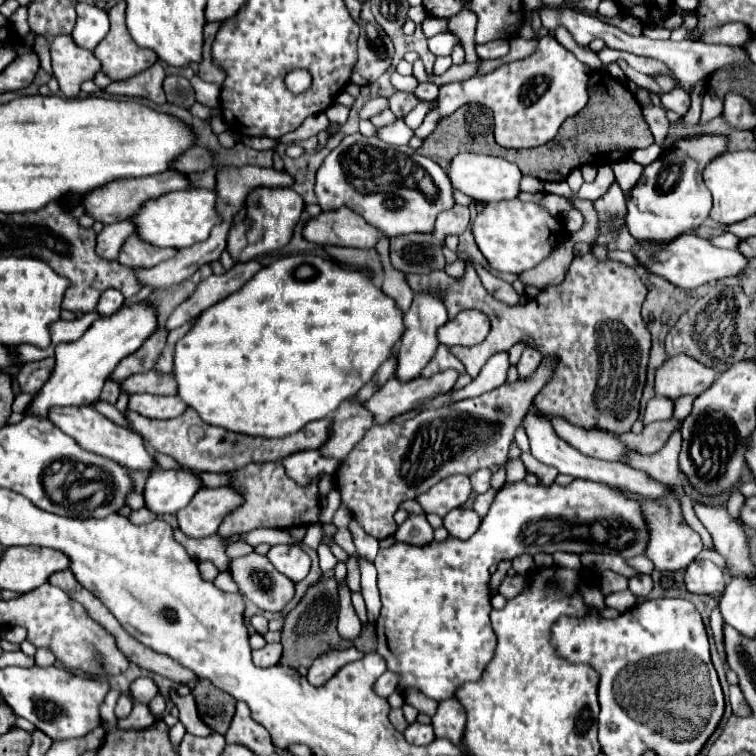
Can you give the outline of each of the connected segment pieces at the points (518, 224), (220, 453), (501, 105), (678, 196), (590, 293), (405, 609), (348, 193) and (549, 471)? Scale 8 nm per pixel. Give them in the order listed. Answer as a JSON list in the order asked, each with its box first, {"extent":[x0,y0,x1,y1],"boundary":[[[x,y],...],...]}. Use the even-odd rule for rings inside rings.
[{"extent":[471,198,565,274],"boundary":[[[519,198],[505,202],[489,202],[485,210],[479,212],[477,218],[473,220],[471,230],[489,266],[497,272],[513,274],[521,274],[525,270],[535,268],[539,262],[543,262],[547,256],[555,252],[557,242],[561,242],[565,236],[563,222],[551,216],[547,208],[539,206],[537,202],[521,202]]]},{"extent":[125,408,331,472],"boundary":[[[187,408],[179,418],[171,418],[171,420],[151,420],[151,418],[139,416],[133,410],[127,410],[125,418],[129,426],[143,436],[145,444],[151,450],[175,458],[183,468],[193,472],[231,472],[251,462],[277,462],[293,452],[319,448],[327,440],[327,428],[331,422],[329,418],[323,418],[307,424],[307,430],[299,430],[291,436],[263,438],[263,436],[233,432],[221,426],[209,426],[207,422],[201,420],[201,416],[193,408]]]},{"extent":[415,36,589,148],"boundary":[[[543,36],[539,40],[537,50],[523,60],[513,60],[507,62],[499,68],[495,68],[489,74],[481,74],[481,76],[473,76],[469,80],[463,82],[451,82],[451,84],[443,84],[439,88],[439,96],[433,100],[435,106],[427,112],[423,124],[415,130],[415,136],[419,138],[427,138],[439,124],[441,118],[447,118],[449,114],[453,114],[455,110],[459,110],[463,104],[483,104],[487,108],[493,110],[495,116],[495,140],[505,146],[505,148],[535,148],[541,144],[547,144],[549,140],[553,140],[561,128],[561,124],[565,122],[565,118],[575,116],[585,104],[587,104],[587,78],[589,78],[589,66],[579,62],[575,58],[575,54],[567,48],[563,48],[555,38],[551,36]]]},{"extent":[627,136,727,244],"boundary":[[[691,136],[679,140],[675,148],[663,152],[661,156],[665,158],[645,166],[643,180],[639,180],[627,198],[627,228],[639,244],[667,244],[675,236],[685,232],[689,234],[709,218],[711,192],[707,192],[701,180],[701,172],[707,162],[723,154],[725,148],[727,140],[723,136]]]},{"extent":[407,254,651,432],"boundary":[[[591,254],[587,256],[575,256],[575,260],[571,262],[565,280],[559,286],[549,286],[543,288],[539,298],[529,300],[525,306],[507,306],[499,300],[495,300],[491,294],[487,294],[487,290],[483,288],[479,274],[475,272],[471,262],[465,262],[465,274],[463,278],[449,278],[445,272],[441,272],[443,278],[423,278],[419,274],[415,276],[407,276],[407,284],[411,286],[413,292],[433,292],[437,294],[445,308],[449,318],[455,318],[461,310],[467,308],[475,308],[481,310],[489,316],[491,320],[491,332],[489,336],[471,348],[465,346],[451,346],[451,354],[455,354],[467,368],[467,374],[471,378],[477,378],[481,368],[485,366],[485,362],[503,350],[509,350],[515,342],[523,340],[531,346],[535,346],[543,356],[547,354],[555,354],[559,358],[559,366],[555,370],[553,380],[549,380],[549,384],[535,396],[535,406],[543,412],[543,414],[555,414],[559,418],[565,418],[567,422],[571,422],[573,426],[579,428],[607,428],[611,432],[629,432],[633,422],[639,416],[639,400],[641,400],[641,392],[645,386],[645,374],[647,374],[647,360],[649,360],[649,348],[651,348],[651,336],[649,330],[645,328],[643,320],[641,320],[641,304],[645,300],[647,288],[643,286],[643,282],[639,280],[637,272],[631,266],[625,266],[623,262],[597,262]],[[603,322],[603,362],[601,362],[601,348],[599,348],[599,326]],[[605,368],[605,380],[601,382],[601,394],[597,394],[599,388],[599,370]]]},{"extent":[373,480,647,702],"boundary":[[[573,480],[569,486],[531,486],[527,482],[507,484],[497,492],[491,510],[487,512],[471,540],[459,540],[449,536],[443,542],[433,540],[425,546],[395,542],[389,548],[379,548],[379,554],[373,562],[379,572],[379,590],[383,602],[381,614],[377,618],[377,654],[385,658],[387,670],[399,676],[397,692],[403,692],[405,686],[413,686],[415,690],[437,702],[453,698],[459,686],[471,680],[479,680],[485,666],[491,662],[497,646],[497,636],[489,620],[489,614],[493,610],[489,592],[491,564],[497,564],[501,560],[513,560],[519,554],[553,554],[557,550],[575,554],[613,552],[621,558],[633,558],[643,554],[645,546],[647,528],[641,518],[639,502],[629,500],[603,484],[589,480]],[[595,524],[603,524],[605,530],[611,532],[611,538],[601,536],[595,540]]]},{"extent":[315,134,455,236],"boundary":[[[363,134],[345,136],[323,160],[315,182],[315,196],[323,212],[347,206],[387,236],[411,232],[431,234],[437,214],[455,204],[451,190],[449,178],[433,160],[417,154],[409,146],[391,146]]]},{"extent":[521,452,557,484],"boundary":[[[523,452],[523,454],[521,454],[521,460],[523,460],[525,468],[527,468],[529,472],[533,472],[543,484],[551,484],[551,482],[555,480],[557,468],[551,468],[551,466],[547,466],[547,464],[541,464],[539,460],[535,460],[535,456],[533,456],[531,452]]]}]

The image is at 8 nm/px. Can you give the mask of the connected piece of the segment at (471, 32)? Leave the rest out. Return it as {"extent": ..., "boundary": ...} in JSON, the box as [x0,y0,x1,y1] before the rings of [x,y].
{"extent":[449,10,475,62],"boundary":[[[461,10],[457,16],[451,16],[449,20],[449,30],[459,36],[459,40],[465,46],[465,60],[475,62],[475,14],[471,10]]]}

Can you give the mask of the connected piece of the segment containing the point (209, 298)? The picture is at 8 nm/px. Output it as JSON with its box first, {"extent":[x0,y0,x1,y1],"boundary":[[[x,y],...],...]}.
{"extent":[165,260,263,330],"boundary":[[[251,260],[247,264],[233,266],[229,272],[225,272],[221,276],[211,274],[209,278],[201,280],[201,284],[193,292],[193,296],[189,296],[181,306],[177,306],[173,310],[173,314],[165,322],[165,328],[167,330],[173,330],[173,328],[189,322],[197,314],[205,312],[207,306],[215,304],[217,300],[223,300],[225,296],[229,296],[235,290],[239,290],[241,286],[245,286],[245,282],[249,278],[253,278],[261,268],[263,268],[263,264],[259,260]]]}

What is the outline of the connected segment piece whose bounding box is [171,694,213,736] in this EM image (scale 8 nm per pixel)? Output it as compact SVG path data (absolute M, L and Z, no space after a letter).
M171 694L175 706L179 708L179 720L185 724L187 732L195 734L195 736L211 736L213 730L201 720L199 712L197 712L197 704L195 704L195 698L191 694L187 696L177 696L177 694Z

